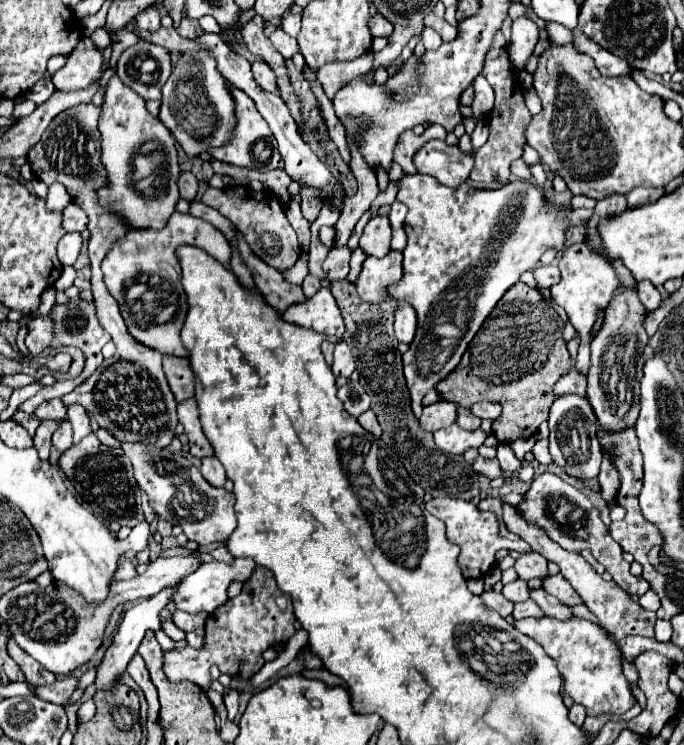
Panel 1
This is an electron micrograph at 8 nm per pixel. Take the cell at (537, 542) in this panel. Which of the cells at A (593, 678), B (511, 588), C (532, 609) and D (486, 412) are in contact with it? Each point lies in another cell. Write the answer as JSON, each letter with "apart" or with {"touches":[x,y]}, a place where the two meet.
{"A":{"touches":[609,633]},"B":"apart","C":"apart","D":"apart"}

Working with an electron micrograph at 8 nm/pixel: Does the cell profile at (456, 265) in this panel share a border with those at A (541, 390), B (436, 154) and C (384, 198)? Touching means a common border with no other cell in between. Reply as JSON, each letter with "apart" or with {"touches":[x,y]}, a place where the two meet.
{"A":{"touches":[475,334]},"B":{"touches":[440,181]},"C":{"touches":[398,189]}}

